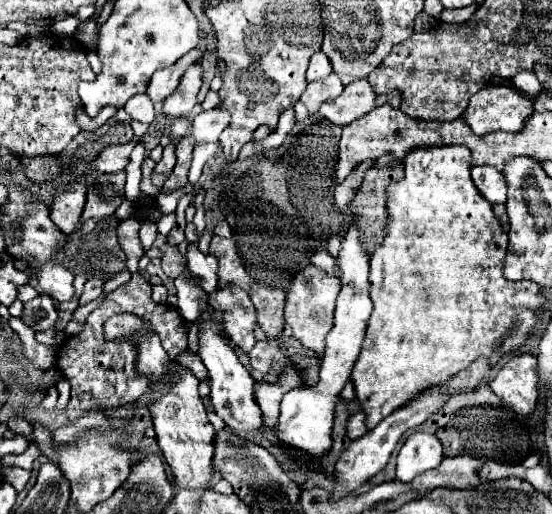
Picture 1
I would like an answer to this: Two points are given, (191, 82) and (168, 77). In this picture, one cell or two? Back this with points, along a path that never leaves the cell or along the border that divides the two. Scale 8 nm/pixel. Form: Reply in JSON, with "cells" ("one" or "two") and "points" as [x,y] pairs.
{"cells":"two","points":[[163,102],[167,96],[170,96],[177,89],[183,74],[191,66],[201,63]]}

